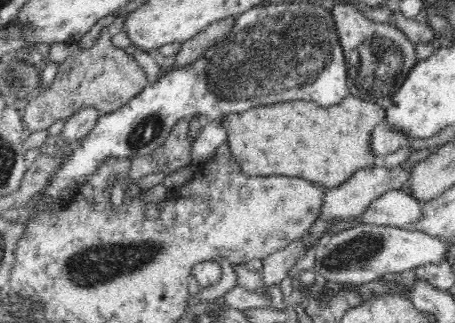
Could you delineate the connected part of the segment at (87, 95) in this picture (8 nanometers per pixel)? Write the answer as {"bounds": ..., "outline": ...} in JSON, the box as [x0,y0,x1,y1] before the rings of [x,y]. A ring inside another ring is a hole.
{"bounds":[22,27,147,131],"outline":[[[108,27],[103,28],[97,43],[89,51],[85,51],[85,55],[81,57],[81,69],[73,69],[73,57],[67,57],[60,64],[52,83],[26,100],[22,119],[29,131],[49,129],[56,121],[65,121],[84,107],[97,108],[102,114],[113,113],[143,91],[147,84],[145,71],[133,55],[129,57],[121,48],[115,49],[107,33]]]}

